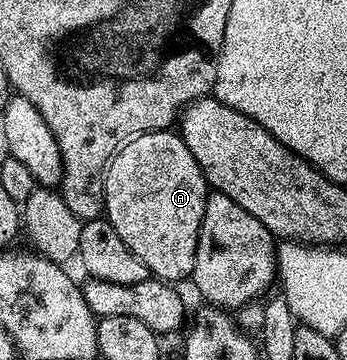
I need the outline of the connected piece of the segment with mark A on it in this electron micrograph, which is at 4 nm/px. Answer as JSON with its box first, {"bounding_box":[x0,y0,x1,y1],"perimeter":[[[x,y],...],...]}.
{"bounding_box":[103,129,208,284],"perimeter":[[[174,129],[131,138],[108,162],[103,176],[106,221],[117,228],[117,236],[129,244],[148,271],[168,284],[179,284],[191,273],[208,193],[193,152]]]}

